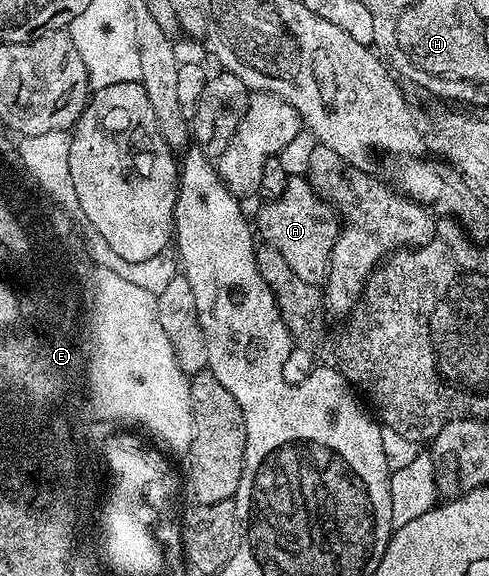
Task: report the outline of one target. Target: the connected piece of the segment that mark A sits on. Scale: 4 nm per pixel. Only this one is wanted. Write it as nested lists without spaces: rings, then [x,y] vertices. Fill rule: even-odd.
[[[304,176],[289,177],[286,192],[265,201],[263,205],[256,218],[254,214],[254,226],[263,245],[276,249],[302,280],[313,284],[323,283],[328,276],[328,265],[336,237],[342,229],[335,209],[316,193],[312,183]]]

